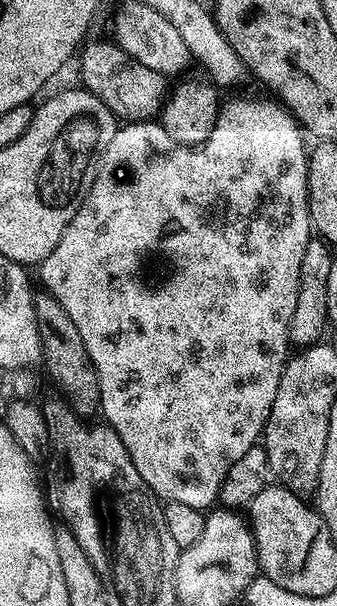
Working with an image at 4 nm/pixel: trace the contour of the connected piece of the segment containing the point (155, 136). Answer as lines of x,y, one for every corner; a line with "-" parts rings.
232,100
229,104
227,101
217,115
216,125
210,134
210,138
198,148
187,148
178,142
174,142
174,138
170,138
170,134
166,134
166,130
159,122
128,122
123,126
117,127
115,134
110,138
110,142
106,142
106,150
100,152
96,161
94,182
90,186
86,198
78,206
74,218
70,218
62,238
58,238
58,246
54,246
52,253
38,266
40,280
45,284
41,285
46,289
49,296
53,296
58,302
62,302
63,308
66,309
66,314
70,314
70,318
74,318
74,326
78,326
78,334
82,334
82,342
86,342
86,350
96,364
96,373
100,383
100,408
105,416
103,416
103,419
108,427
114,429
118,434
118,438
122,438
122,442
134,462
134,470
138,470
138,474
142,474
142,482
146,482
146,486
161,501
170,504
183,502
186,506
208,510
219,501
220,487
230,470
230,466
234,466
234,462
238,462
238,458
242,458
242,454
246,454
251,448
257,447
264,430
264,424
268,421
268,415
274,406
274,394
278,394
278,382
284,373
284,365
290,359
290,351
288,352
288,348
290,349
288,327
294,318
294,305
298,302
298,282
300,281
302,254
306,254
308,241
313,239
314,236
312,219
308,209
309,149
306,147
306,144
304,148
305,133
292,117
292,113
279,103
269,100

